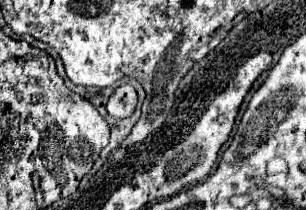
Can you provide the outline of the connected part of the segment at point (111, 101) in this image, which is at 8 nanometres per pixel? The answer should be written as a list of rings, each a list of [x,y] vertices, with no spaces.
[[[122,84],[108,98],[106,110],[112,118],[128,118],[136,108],[136,90],[130,84]]]

